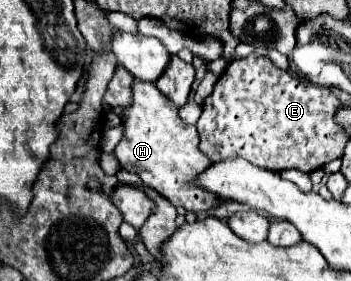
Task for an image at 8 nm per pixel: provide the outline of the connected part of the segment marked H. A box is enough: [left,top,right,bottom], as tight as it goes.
[114,79,218,213]

